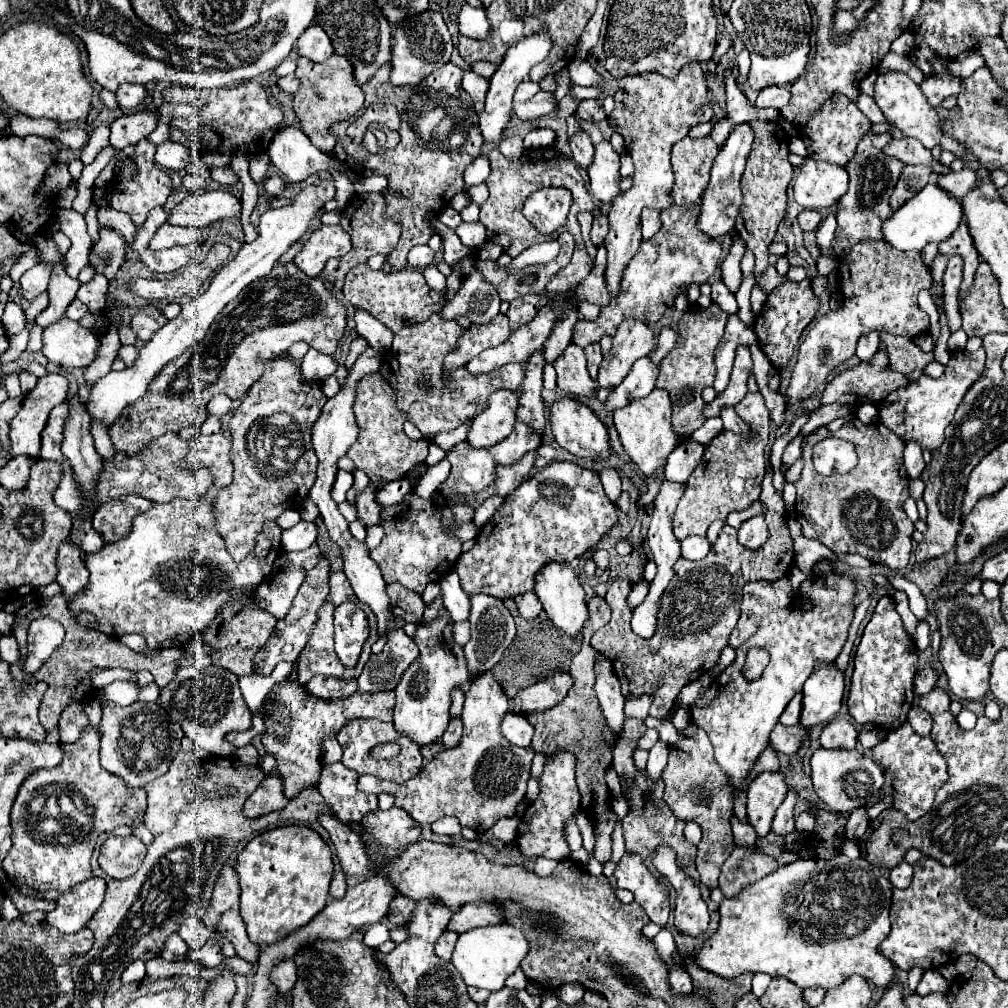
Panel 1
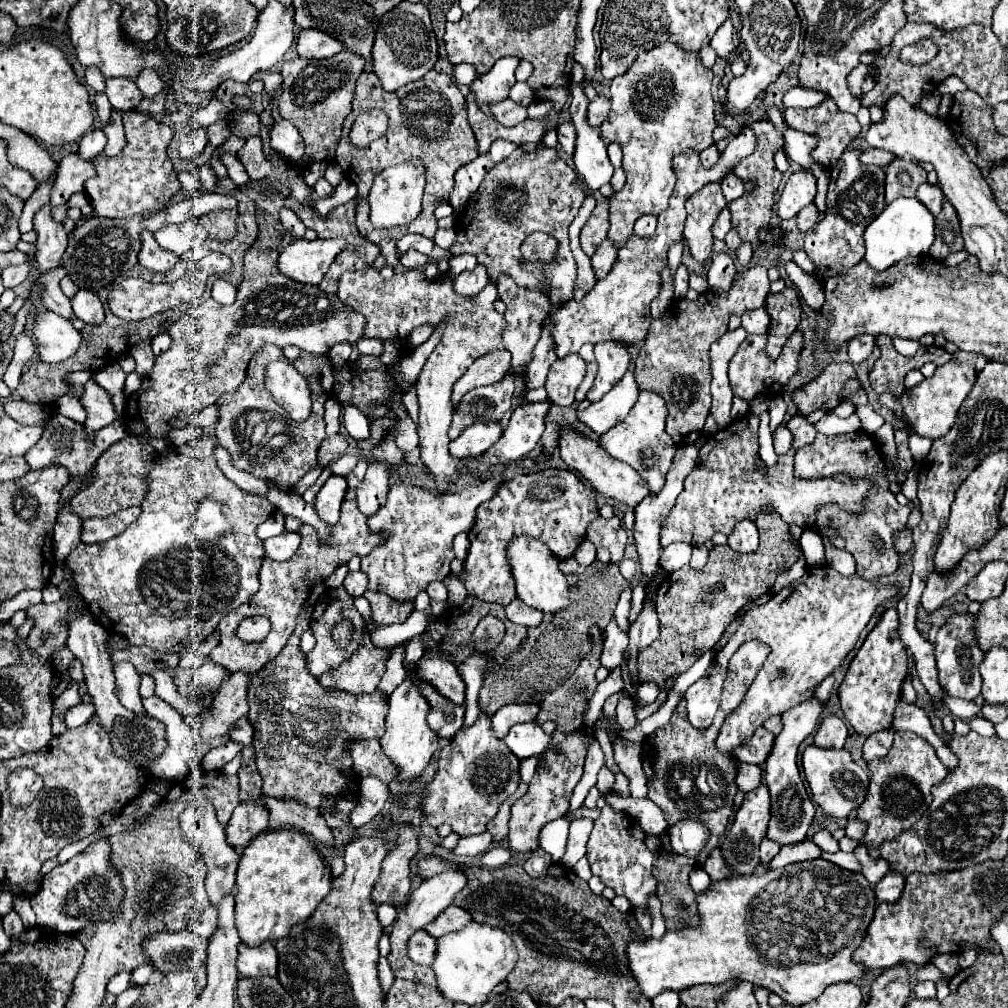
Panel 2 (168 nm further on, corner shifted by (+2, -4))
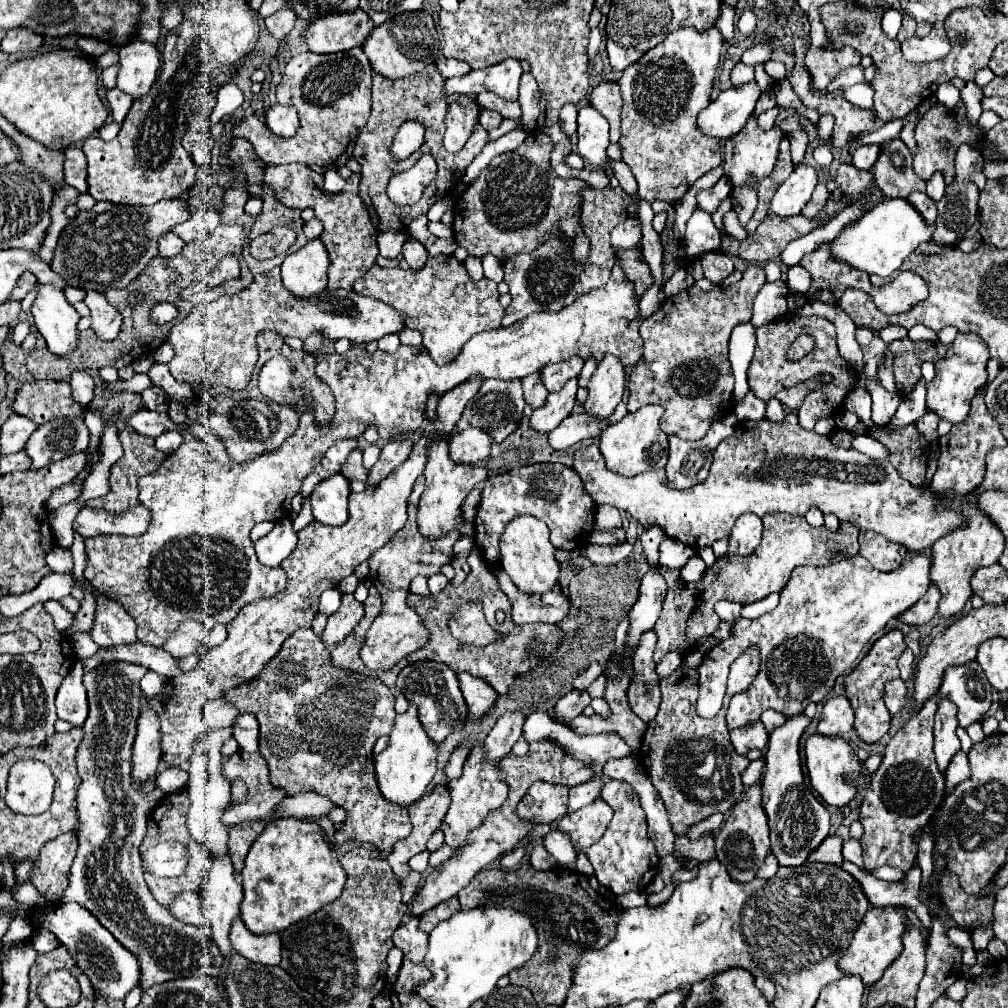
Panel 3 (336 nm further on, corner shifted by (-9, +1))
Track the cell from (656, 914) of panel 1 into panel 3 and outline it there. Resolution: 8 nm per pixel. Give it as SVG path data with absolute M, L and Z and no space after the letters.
M608 781L602 787L600 799L606 801L614 809L614 819L612 819L610 827L606 829L604 837L586 851L586 857L594 867L594 875L596 875L598 883L604 885L606 889L610 889L612 893L624 895L628 891L640 891L644 887L644 883L642 883L644 875L650 873L650 861L652 859L658 861L658 855L656 855L654 843L648 839L646 819L644 819L642 807L638 803L638 795L624 781Z

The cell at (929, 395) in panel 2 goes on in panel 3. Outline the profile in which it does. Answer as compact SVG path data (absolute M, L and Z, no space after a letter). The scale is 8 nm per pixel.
M958 333L952 345L958 345L958 353L952 353L940 359L934 365L936 377L926 385L928 409L934 411L940 419L946 419L950 423L962 423L970 411L970 399L976 395L976 389L988 381L986 363L990 355L988 355L986 343L974 333Z

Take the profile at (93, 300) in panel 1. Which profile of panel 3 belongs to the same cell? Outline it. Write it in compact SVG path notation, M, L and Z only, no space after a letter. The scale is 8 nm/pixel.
M88 291L84 303L90 309L90 319L92 319L90 329L96 333L96 337L102 339L102 341L116 339L118 333L120 333L122 315L106 301L104 293Z

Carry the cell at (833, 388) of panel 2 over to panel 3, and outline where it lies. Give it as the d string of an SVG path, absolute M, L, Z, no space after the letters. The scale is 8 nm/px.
M814 379L814 381L808 381L808 383L800 383L800 385L796 385L796 387L790 387L790 389L782 389L782 391L778 391L778 393L776 393L776 399L778 399L782 405L786 405L788 409L796 411L796 409L802 405L804 395L806 395L808 391L816 389L816 387L820 387L816 379Z

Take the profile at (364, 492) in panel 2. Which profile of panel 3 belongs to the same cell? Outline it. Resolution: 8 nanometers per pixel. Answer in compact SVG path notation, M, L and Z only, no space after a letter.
M394 439L394 441L386 443L382 447L378 463L370 469L368 483L380 483L380 479L390 475L400 463L404 463L404 459L410 455L410 449L412 449L410 439Z

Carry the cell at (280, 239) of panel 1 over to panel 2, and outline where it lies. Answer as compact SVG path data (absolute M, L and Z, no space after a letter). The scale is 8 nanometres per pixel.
M227 278L215 280L213 288L211 288L211 296L219 302L219 304L233 304L237 298L237 286L233 282L229 282Z

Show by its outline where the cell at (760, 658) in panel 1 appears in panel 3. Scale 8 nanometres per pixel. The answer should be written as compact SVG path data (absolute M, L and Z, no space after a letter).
M756 649L746 651L732 663L724 705L714 719L702 719L696 713L696 699L698 699L696 669L680 665L672 675L660 679L660 689L662 689L660 711L656 719L646 727L638 759L648 771L660 799L664 801L676 835L686 835L686 831L692 825L704 821L714 811L720 813L730 811L730 807L734 807L744 795L744 785L740 781L740 775L750 761L744 755L738 755L736 749L732 747L724 715L730 697L750 687L750 683L758 675L758 665L760 659Z

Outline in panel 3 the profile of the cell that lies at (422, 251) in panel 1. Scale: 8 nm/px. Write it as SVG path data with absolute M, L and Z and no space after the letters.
M410 239L404 243L402 247L402 255L406 259L406 263L412 267L412 269L420 269L426 259L428 259L428 251L424 249L424 245L420 245L416 239Z

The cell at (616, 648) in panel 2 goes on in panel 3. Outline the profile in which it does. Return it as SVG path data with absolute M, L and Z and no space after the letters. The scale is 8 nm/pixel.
M591 663L591 665L573 681L573 687L579 691L585 691L592 682L604 673L605 666L600 663Z

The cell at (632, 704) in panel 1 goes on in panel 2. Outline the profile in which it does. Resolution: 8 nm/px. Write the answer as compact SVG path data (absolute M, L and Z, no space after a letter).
M643 682L639 688L637 688L637 704L639 706L645 706L645 704L651 704L657 700L657 684L649 684L649 682Z

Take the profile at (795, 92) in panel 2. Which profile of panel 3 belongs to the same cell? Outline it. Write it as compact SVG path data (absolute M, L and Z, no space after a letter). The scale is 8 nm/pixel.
M862 83L862 85L854 85L850 89L844 89L844 95L850 103L864 107L864 109L872 109L872 95L874 89L870 87L870 83Z

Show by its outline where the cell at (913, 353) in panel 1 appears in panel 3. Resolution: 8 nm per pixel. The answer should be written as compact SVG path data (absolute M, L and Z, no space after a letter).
M900 339L900 341L892 341L888 345L888 351L894 355L894 379L896 379L896 387L898 393L902 397L906 397L914 385L920 381L922 373L920 373L920 365L924 361L938 361L946 355L944 351L946 347L940 343L932 343L932 341L910 341Z

